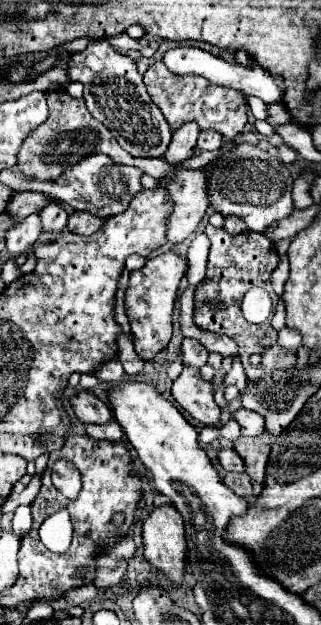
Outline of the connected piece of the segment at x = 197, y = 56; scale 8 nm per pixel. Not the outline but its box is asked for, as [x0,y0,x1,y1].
[163,47,283,103]

